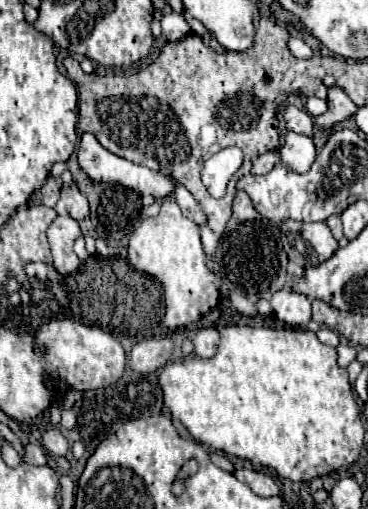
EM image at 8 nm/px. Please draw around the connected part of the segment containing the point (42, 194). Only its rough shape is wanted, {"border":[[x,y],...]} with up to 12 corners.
{"border":[[49,177],[43,189],[33,195],[45,207],[59,201],[59,185]]}

